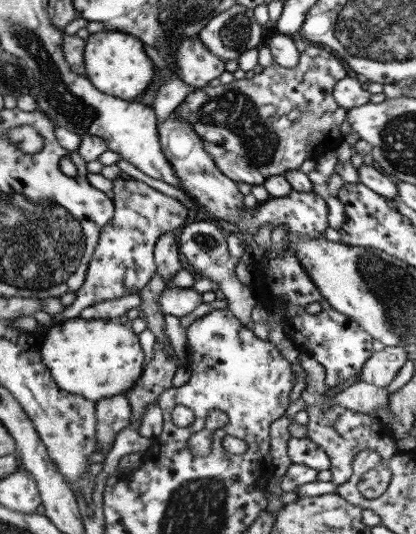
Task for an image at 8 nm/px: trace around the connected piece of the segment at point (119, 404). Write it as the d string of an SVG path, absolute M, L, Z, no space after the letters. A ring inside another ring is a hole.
M126 392L96 402L98 453L111 451L118 433L131 423L130 402Z

